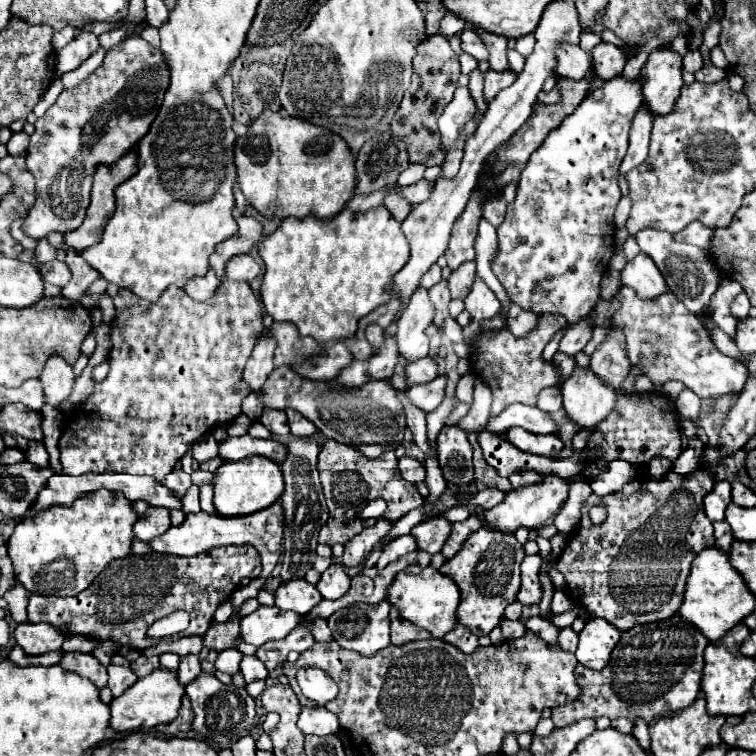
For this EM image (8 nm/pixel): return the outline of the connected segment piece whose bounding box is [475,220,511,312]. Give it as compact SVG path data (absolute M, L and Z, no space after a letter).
M481 220L479 224L479 236L477 236L477 244L475 244L475 250L477 250L477 256L475 256L475 262L477 262L477 276L497 294L497 298L501 300L501 306L503 310L507 312L511 300L505 292L505 288L501 286L501 282L497 280L497 276L493 274L493 260L491 256L495 256L493 252L497 252L497 230L487 222L487 220Z

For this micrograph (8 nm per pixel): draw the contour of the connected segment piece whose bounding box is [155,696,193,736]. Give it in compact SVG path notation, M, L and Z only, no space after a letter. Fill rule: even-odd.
M185 696L179 708L179 716L169 724L159 724L155 730L157 734L163 734L163 736L185 736L191 732L191 722L193 722L193 710L191 710L189 698Z

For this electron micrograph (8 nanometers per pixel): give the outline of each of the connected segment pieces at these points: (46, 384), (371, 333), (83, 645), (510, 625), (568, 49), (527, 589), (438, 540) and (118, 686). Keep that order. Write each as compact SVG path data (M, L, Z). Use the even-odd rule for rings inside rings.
M51 356L39 376L39 380L43 382L43 400L55 408L59 408L61 402L67 400L75 376L73 376L73 368L69 364L65 364L65 360L61 360L59 356Z
M369 324L369 326L365 328L365 338L369 340L369 344L371 344L373 348L381 348L383 338L385 338L383 328L381 328L381 326L377 326L377 324Z
M71 634L65 638L63 642L63 652L75 652L75 650L83 650L83 652L91 652L95 646L95 642L91 638L85 638L85 636L77 636L77 634Z
M503 620L501 622L501 628L503 628L503 634L505 634L505 640L521 638L527 632L525 626L523 626L523 622L511 622L511 620Z
M559 44L557 46L557 68L559 76L581 80L591 70L591 54L581 50L577 44Z
M525 556L521 564L521 588L517 600L521 604L537 604L541 600L541 584L539 584L539 566L543 564L541 556Z
M443 516L423 520L411 530L411 534L415 536L419 550L425 550L429 554L437 554L437 552L441 552L445 540L451 534L451 522Z
M111 664L107 670L109 670L109 684L107 686L111 688L115 698L121 696L127 688L131 688L137 682L137 676L127 666L113 666Z

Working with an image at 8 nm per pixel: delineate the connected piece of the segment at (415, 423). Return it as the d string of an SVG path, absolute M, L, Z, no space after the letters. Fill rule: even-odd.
M397 390L397 398L403 404L403 414L407 416L407 426L413 432L413 438L417 442L417 446L423 452L429 452L429 444L427 444L427 432L425 432L425 412L421 408L417 408L415 404L409 402L409 398L405 396L403 390Z

